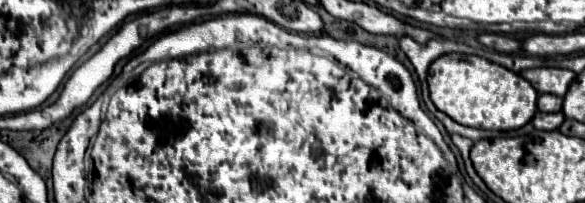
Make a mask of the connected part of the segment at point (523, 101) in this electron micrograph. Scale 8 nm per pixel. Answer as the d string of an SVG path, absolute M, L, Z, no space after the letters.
M441 56L431 64L427 82L431 100L437 106L437 110L441 110L443 114L447 114L463 126L511 132L531 122L531 118L537 112L535 88L525 78L507 70L505 66L487 62L479 56Z

